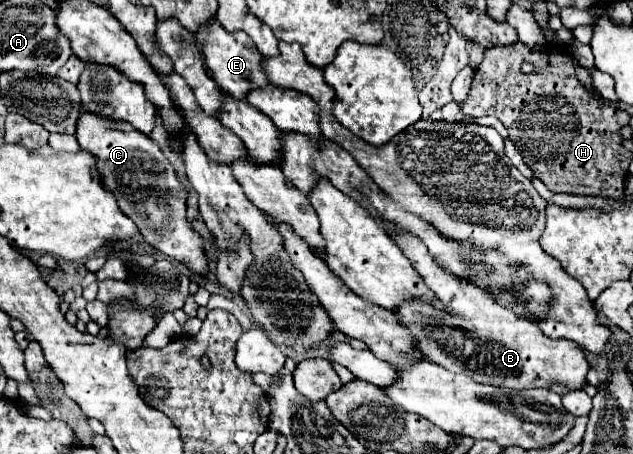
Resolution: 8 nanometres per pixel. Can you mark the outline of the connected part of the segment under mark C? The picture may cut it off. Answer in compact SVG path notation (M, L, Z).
M84 112L78 120L76 140L80 148L94 154L100 172L100 182L116 196L120 210L138 226L144 242L158 252L182 262L198 276L208 274L208 256L204 252L202 236L186 220L188 192L176 178L174 168L146 134L126 126L126 122L114 122Z

